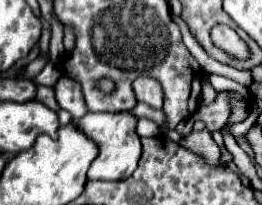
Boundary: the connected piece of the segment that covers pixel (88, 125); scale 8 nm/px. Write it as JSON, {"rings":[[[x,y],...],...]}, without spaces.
{"rings":[[[87,113],[77,123],[77,129],[83,131],[97,145],[97,157],[93,159],[87,179],[103,179],[103,181],[119,181],[127,179],[141,157],[139,135],[135,133],[135,117],[129,113]]]}

